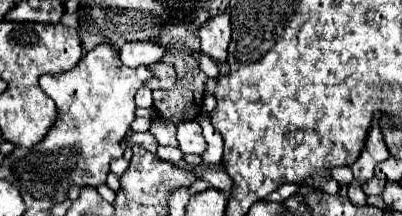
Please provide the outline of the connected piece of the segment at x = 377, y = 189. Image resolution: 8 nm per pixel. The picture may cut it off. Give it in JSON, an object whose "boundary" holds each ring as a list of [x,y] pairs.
{"boundary":[[[373,177],[373,179],[369,179],[369,181],[363,183],[365,195],[381,195],[383,193],[383,187],[385,187],[385,181],[383,179],[377,179],[377,177]]]}

